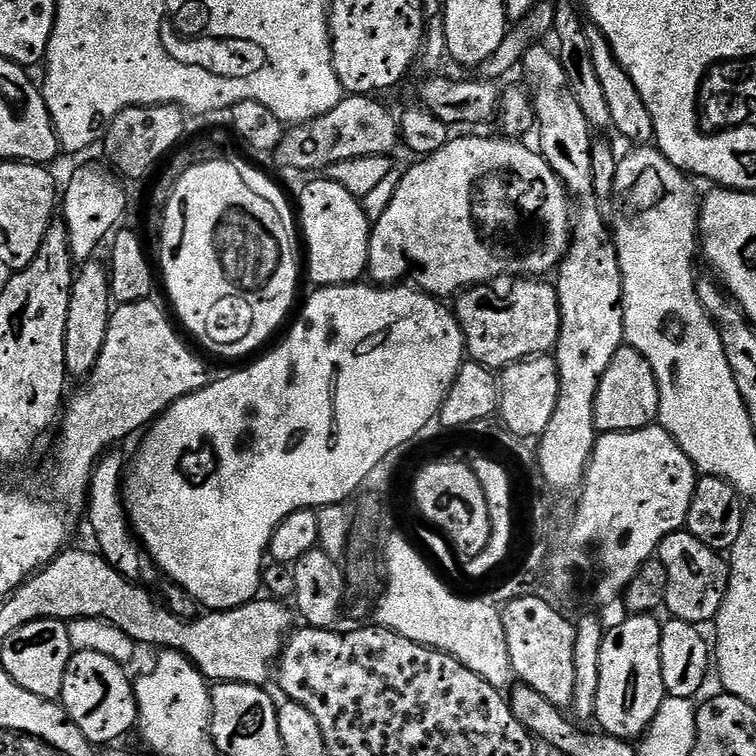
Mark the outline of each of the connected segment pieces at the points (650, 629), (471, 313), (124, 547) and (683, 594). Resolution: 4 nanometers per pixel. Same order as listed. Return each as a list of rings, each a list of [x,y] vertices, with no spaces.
[[[628,614],[621,624],[609,627],[604,634],[602,654],[598,662],[598,696],[596,698],[595,723],[600,723],[605,733],[631,741],[644,735],[646,729],[658,714],[666,697],[662,682],[662,658],[660,657],[661,621],[652,614]]]
[[[540,278],[513,281],[506,298],[500,298],[495,287],[473,285],[454,302],[454,311],[464,334],[465,351],[471,361],[502,370],[530,356],[551,353],[560,337],[560,299],[555,287]]]
[[[109,449],[97,461],[88,487],[86,513],[88,512],[88,522],[99,546],[97,546],[99,555],[127,580],[136,582],[141,579],[143,555],[124,508],[123,477],[126,471],[126,456],[124,460],[123,454],[117,450]]]
[[[687,530],[672,532],[662,541],[658,549],[658,559],[666,570],[666,592],[663,607],[668,610],[669,617],[684,620],[688,624],[704,626],[704,623],[715,621],[722,606],[723,596],[727,592],[728,565],[725,557],[716,552],[713,548],[708,548],[698,538],[694,538]]]

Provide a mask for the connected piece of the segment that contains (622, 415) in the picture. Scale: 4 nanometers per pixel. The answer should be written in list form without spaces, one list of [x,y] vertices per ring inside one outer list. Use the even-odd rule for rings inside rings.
[[[621,346],[614,354],[606,374],[602,374],[594,406],[594,422],[597,433],[633,432],[647,428],[660,415],[660,395],[654,370],[638,350]]]

